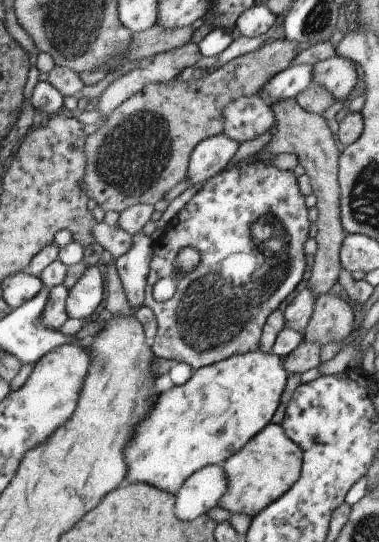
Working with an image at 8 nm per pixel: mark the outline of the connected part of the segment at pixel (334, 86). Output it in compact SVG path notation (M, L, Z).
M334 54L313 65L312 82L325 88L334 102L345 102L357 82L357 74L349 58Z

